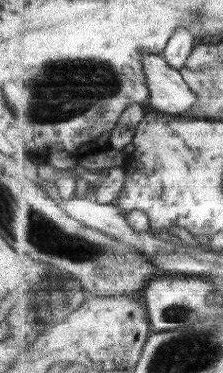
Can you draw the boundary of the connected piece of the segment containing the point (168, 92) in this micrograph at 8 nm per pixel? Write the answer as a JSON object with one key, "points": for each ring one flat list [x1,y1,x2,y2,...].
{"points":[[146,51,143,55,152,89,150,102,164,113,179,115,190,112,199,101,199,94,185,79,184,73,163,53]]}

